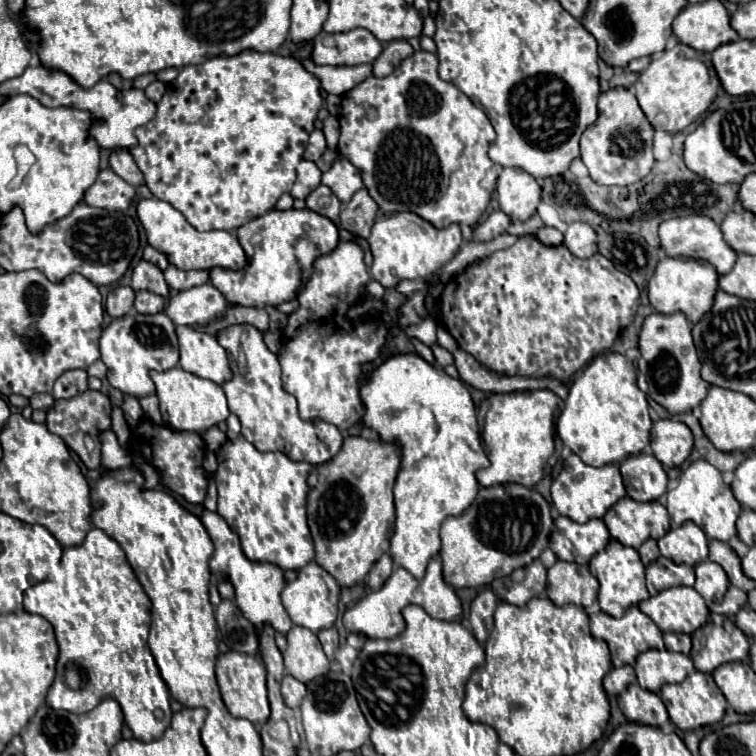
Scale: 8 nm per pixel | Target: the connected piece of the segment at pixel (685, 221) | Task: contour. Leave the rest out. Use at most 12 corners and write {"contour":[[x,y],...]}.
{"contour":[[688,215],[660,223],[668,257],[708,261],[720,275],[736,251],[710,217]]}

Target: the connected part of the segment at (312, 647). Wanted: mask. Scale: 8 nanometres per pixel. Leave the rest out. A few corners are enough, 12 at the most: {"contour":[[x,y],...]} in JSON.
{"contour":[[294,625],[284,651],[286,673],[302,683],[328,673],[316,633]]}

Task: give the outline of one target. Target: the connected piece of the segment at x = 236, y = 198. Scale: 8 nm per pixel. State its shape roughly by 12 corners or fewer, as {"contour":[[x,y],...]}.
{"contour":[[294,57],[186,65],[130,149],[234,231],[296,179],[322,105]]}

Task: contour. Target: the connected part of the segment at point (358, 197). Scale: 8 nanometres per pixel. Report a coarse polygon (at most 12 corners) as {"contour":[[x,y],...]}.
{"contour":[[366,189],[342,205],[340,223],[368,239],[378,205]]}

